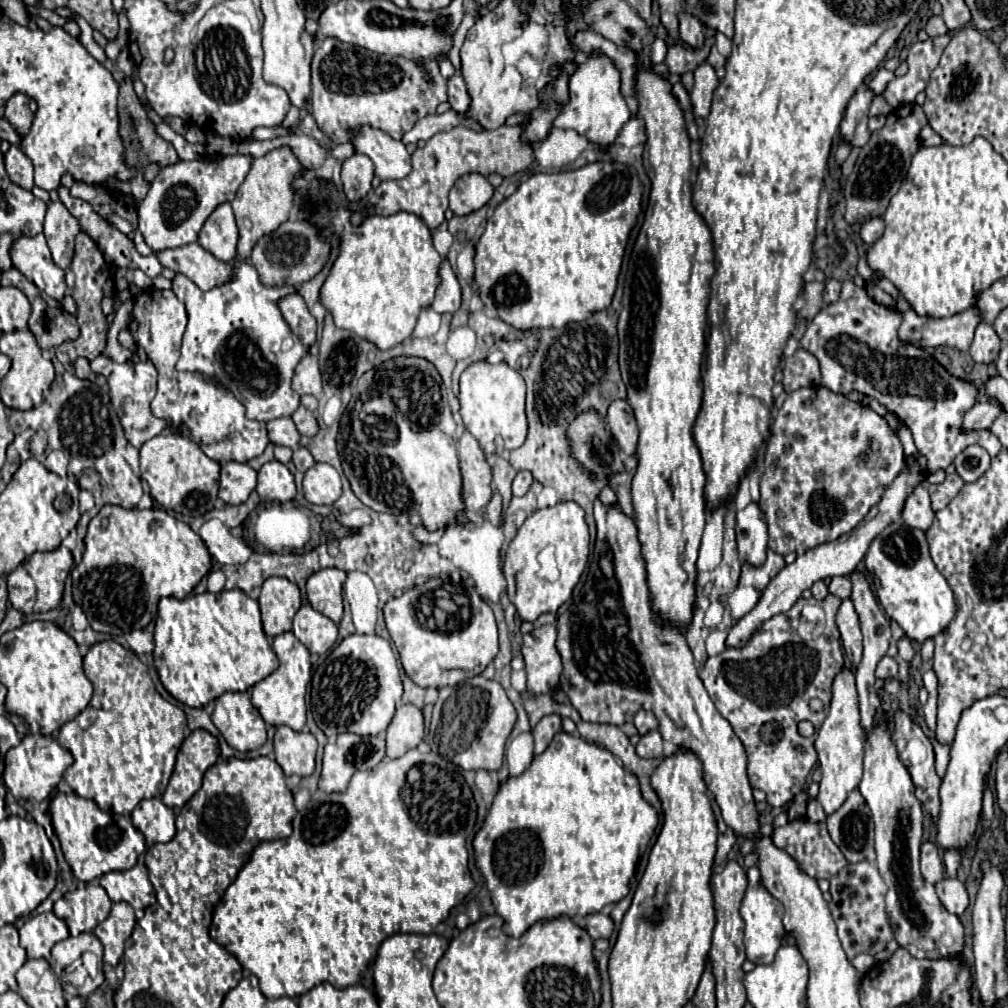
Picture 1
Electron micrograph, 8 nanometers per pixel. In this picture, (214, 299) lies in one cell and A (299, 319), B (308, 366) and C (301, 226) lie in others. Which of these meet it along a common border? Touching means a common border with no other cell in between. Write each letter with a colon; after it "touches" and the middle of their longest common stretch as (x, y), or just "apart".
A: touches (281, 312)
B: touches (293, 374)
C: touches (263, 283)

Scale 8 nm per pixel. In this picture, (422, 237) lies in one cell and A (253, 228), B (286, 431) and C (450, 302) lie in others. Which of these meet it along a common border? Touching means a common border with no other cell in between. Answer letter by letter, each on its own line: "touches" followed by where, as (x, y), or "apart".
A: touches (291, 184)
B: apart
C: touches (438, 282)

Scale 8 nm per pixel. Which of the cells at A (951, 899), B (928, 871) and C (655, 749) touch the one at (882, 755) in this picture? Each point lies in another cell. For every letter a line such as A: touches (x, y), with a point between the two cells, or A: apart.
A: touches (942, 903)
B: touches (920, 867)
C: apart

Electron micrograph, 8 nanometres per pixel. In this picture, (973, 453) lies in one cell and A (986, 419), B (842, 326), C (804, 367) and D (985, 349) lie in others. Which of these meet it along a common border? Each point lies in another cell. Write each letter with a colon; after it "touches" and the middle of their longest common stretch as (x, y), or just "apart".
A: apart
B: touches (972, 445)
C: apart
D: apart

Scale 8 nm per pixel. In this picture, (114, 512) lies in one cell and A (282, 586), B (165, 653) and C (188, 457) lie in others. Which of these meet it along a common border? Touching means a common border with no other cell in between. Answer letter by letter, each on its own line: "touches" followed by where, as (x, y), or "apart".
A: apart
B: touches (169, 596)
C: touches (172, 513)

